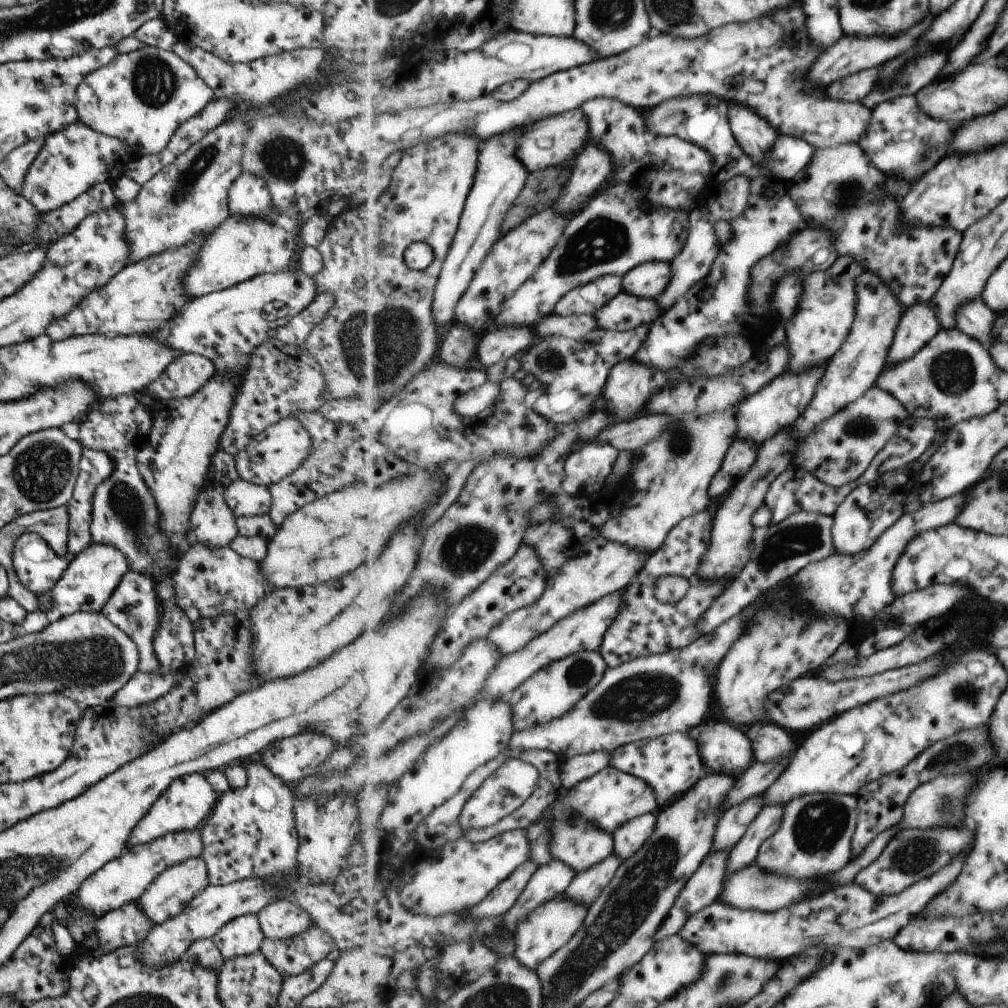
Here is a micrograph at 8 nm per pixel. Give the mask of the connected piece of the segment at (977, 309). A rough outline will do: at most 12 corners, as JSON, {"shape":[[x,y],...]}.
{"shape":[[982,296],[957,310],[956,328],[988,346],[999,315]]}

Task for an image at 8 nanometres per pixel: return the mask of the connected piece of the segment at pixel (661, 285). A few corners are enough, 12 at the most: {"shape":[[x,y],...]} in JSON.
{"shape":[[672,264],[637,265],[622,276],[623,291],[657,298],[671,280]]}

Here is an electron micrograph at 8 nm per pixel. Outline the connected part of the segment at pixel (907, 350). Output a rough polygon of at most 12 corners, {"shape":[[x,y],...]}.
{"shape":[[933,300],[901,320],[887,365],[914,357],[940,330]]}

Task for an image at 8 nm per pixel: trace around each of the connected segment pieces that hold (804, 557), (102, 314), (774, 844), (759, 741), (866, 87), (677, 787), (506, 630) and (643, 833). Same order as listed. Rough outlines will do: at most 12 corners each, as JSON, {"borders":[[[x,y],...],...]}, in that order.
{"borders":[[[834,517],[757,527],[751,561],[700,618],[703,634],[834,554]],[[203,243],[121,267],[46,336],[153,335]],[[857,795],[788,802],[761,868],[821,878],[852,860]],[[753,724],[757,761],[795,752],[791,736],[775,724]],[[881,68],[833,82],[827,98],[861,102],[875,88]],[[688,732],[610,752],[661,809],[709,774]],[[603,536],[490,632],[504,656],[627,589],[650,557]],[[647,813],[614,835],[615,852],[631,858],[656,832],[659,818]]]}

